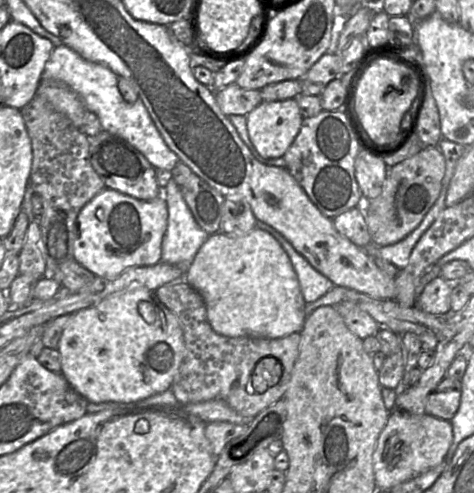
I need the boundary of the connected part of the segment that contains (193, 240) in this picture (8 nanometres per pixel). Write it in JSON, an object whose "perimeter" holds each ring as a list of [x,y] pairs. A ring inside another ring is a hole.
{"perimeter":[[[171,178],[162,195],[167,204],[167,228],[162,241],[161,262],[181,267],[186,273],[196,253],[210,236],[195,221],[180,187]]]}

